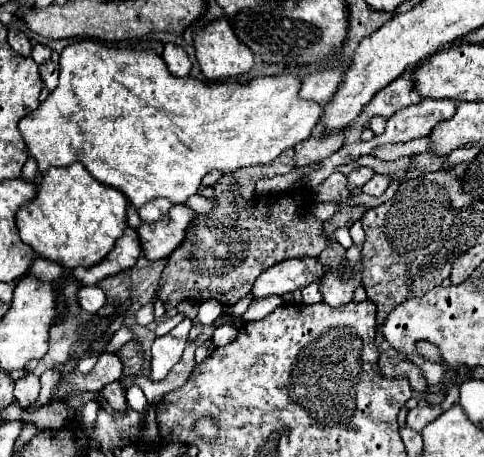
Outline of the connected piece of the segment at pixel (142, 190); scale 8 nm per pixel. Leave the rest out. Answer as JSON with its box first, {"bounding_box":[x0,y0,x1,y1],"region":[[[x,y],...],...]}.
{"bounding_box":[18,40,322,208],"region":[[[80,40],[74,42],[70,46],[66,46],[60,54],[60,82],[58,86],[48,94],[48,98],[34,110],[30,112],[24,120],[20,120],[18,128],[26,140],[28,152],[30,156],[34,156],[38,160],[38,170],[40,174],[46,172],[52,166],[70,166],[72,162],[80,160],[86,170],[100,182],[112,188],[118,188],[134,208],[144,206],[148,200],[164,196],[168,198],[172,204],[184,204],[188,196],[196,194],[200,188],[202,178],[210,172],[210,170],[220,170],[222,174],[232,174],[238,168],[246,168],[246,166],[256,166],[256,164],[268,164],[274,158],[278,158],[284,150],[294,148],[298,142],[310,138],[314,126],[320,120],[322,114],[322,106],[318,102],[312,100],[302,100],[298,96],[302,88],[302,80],[298,76],[292,74],[278,74],[278,76],[256,76],[252,78],[252,82],[248,84],[238,84],[238,82],[200,82],[192,76],[186,78],[176,78],[168,72],[166,62],[154,52],[154,50],[118,50],[118,48],[110,48],[102,42],[94,42],[94,40]]]}

